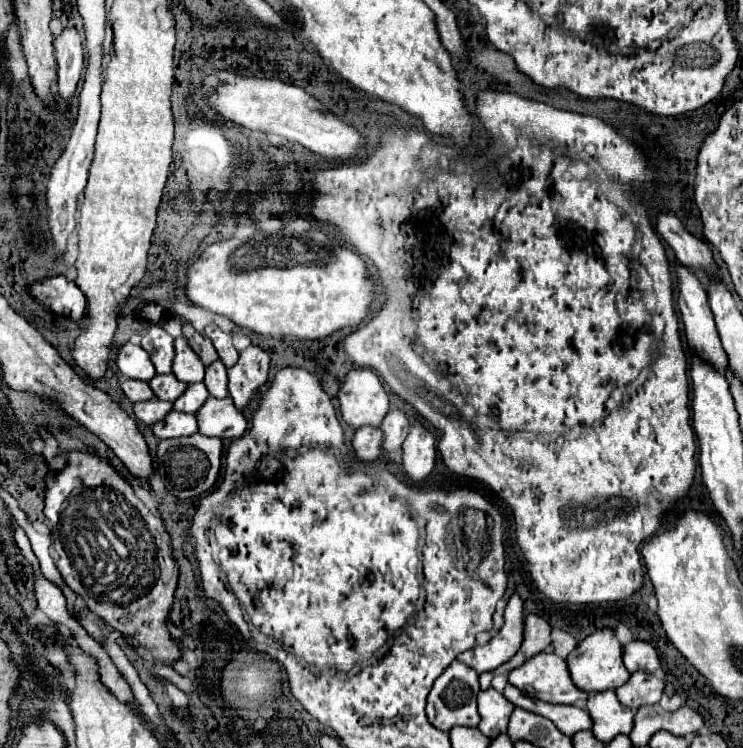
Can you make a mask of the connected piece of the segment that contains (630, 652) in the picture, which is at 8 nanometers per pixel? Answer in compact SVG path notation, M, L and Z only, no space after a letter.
M633 640L623 646L623 664L629 672L655 672L659 664L659 654L649 642Z

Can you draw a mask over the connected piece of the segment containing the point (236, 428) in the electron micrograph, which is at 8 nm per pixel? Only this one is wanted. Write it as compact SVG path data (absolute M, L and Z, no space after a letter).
M209 396L201 410L197 410L197 424L199 434L215 436L221 440L235 440L247 430L247 420L241 410L235 408L231 398L219 400Z

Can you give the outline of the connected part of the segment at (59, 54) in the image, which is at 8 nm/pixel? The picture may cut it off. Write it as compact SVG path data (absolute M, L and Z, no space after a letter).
M65 28L55 36L55 58L59 96L71 102L83 70L83 42L75 28Z

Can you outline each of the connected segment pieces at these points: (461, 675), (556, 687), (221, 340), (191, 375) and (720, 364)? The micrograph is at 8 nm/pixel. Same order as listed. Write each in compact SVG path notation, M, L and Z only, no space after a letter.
M455 660L433 684L433 690L427 698L427 718L429 722L449 732L453 726L477 726L479 724L479 712L477 712L477 694L479 694L479 674L465 666L463 662Z
M553 652L537 654L515 668L509 674L509 684L551 704L585 706L587 700L587 694L573 686L565 660Z
M209 324L209 326L205 328L205 336L211 338L211 342L213 342L213 346L215 346L221 362L223 362L227 368L231 368L231 366L237 362L237 358L239 358L237 350L235 350L235 346L233 346L233 334L223 332L217 324Z
M181 336L175 340L175 358L173 358L173 374L177 380L185 384L203 382L205 378L205 366L199 362L197 354L187 346L187 340Z
M677 264L675 266L675 272L677 272L677 288L679 288L679 296L677 296L677 304L679 304L679 312L681 312L681 320L683 320L683 326L685 326L685 334L687 334L687 342L691 346L691 350L695 350L701 358L707 358L721 374L725 370L725 364L727 364L727 354L721 346L721 340L719 340L719 334L717 334L717 328L715 328L715 320L713 320L713 314L711 314L711 308L707 306L707 292L705 292L705 286L703 282L683 264Z

